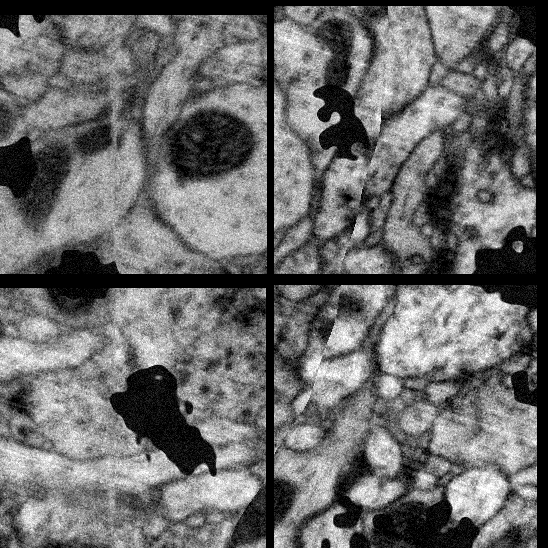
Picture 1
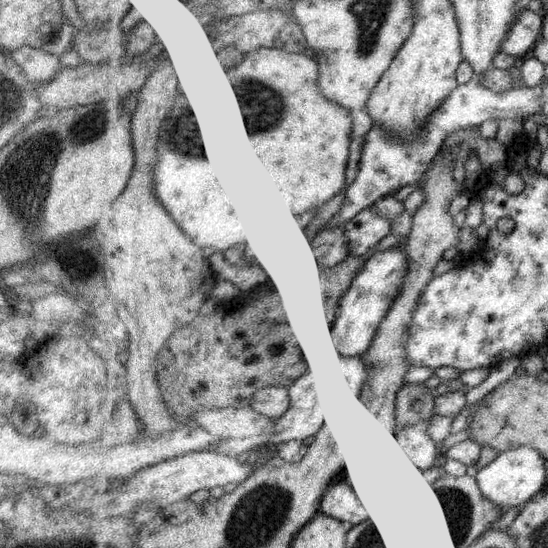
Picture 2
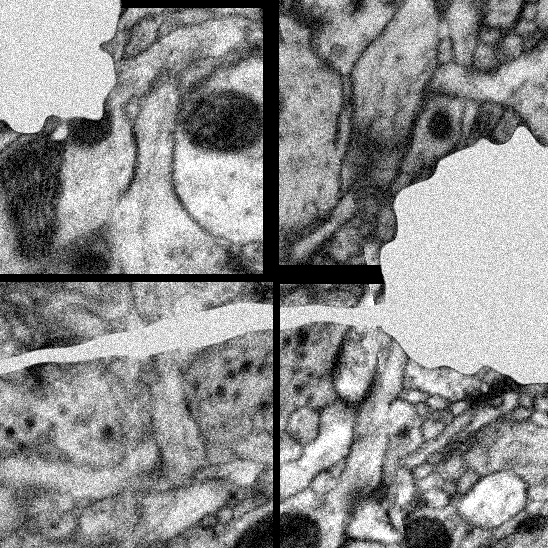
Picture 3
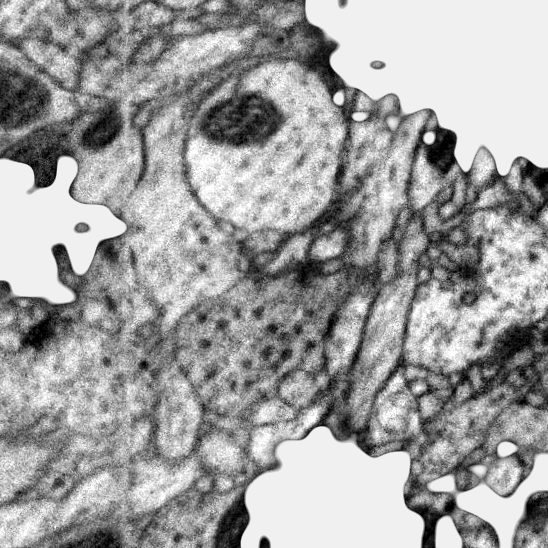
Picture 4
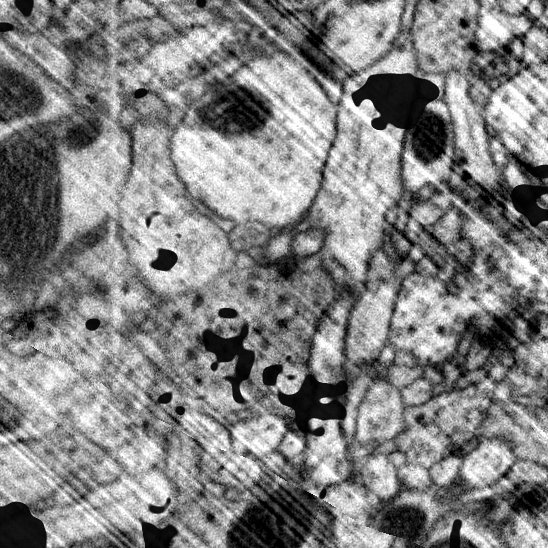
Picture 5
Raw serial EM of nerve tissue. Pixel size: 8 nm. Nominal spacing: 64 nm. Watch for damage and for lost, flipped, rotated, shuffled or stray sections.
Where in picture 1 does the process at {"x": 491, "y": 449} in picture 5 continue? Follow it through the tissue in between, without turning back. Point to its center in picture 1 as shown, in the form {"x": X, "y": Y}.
{"x": 474, "y": 497}

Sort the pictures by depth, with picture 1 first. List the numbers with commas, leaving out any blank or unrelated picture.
1, 2, 3, 4, 5

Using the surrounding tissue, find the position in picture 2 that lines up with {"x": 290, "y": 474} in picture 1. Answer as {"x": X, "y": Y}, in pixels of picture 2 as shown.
{"x": 281, "y": 485}

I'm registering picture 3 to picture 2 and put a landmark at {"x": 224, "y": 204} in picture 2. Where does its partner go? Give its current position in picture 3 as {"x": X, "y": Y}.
{"x": 237, "y": 203}

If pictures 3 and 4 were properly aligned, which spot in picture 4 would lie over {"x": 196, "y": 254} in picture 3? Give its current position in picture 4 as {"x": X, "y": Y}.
{"x": 206, "y": 246}

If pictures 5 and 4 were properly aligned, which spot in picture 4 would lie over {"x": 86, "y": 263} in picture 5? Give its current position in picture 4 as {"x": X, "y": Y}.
{"x": 99, "y": 270}

